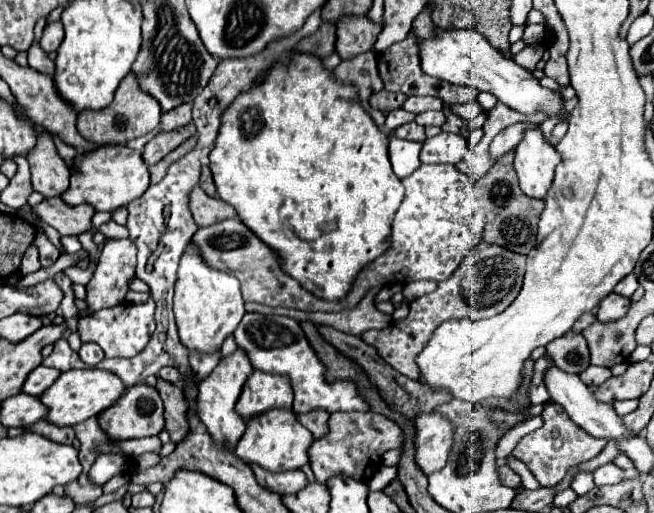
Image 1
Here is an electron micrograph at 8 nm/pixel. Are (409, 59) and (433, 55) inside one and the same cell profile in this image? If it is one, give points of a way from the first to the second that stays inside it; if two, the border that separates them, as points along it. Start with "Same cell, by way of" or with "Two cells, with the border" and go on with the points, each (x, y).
Two cells, with the border (438, 27), (435, 37), (425, 38), (420, 41), (422, 71), (426, 72), (426, 75), (459, 86)

